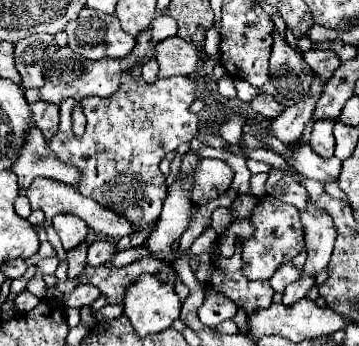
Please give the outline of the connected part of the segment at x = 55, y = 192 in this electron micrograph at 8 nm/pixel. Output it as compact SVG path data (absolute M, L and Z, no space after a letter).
M36 178L36 180L30 184L30 188L26 190L26 196L28 196L28 200L30 200L32 210L36 210L36 208L42 208L42 210L44 210L44 228L48 241L54 246L59 260L62 260L62 258L67 259L67 251L64 250L59 236L51 225L52 218L54 218L56 214L74 214L74 216L82 218L82 220L88 224L90 230L94 230L94 232L100 234L100 236L108 236L108 238L112 238L112 240L120 240L120 238L124 238L124 236L130 236L130 234L136 232L134 226L130 226L130 220L128 220L128 218L122 218L122 216L118 216L118 214L112 214L112 210L106 210L106 206L94 202L94 198L82 196L76 188L66 186L66 184L62 184L62 182L54 182L54 180L46 180L46 178Z

